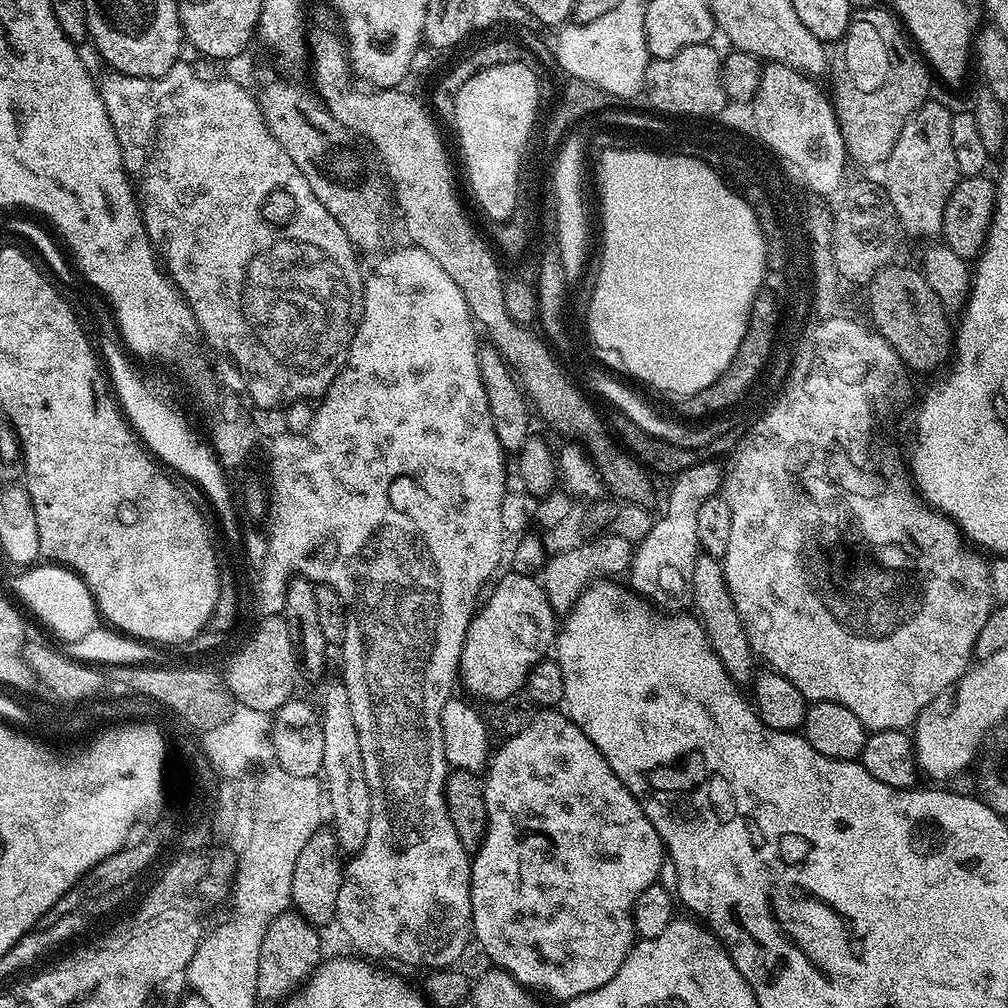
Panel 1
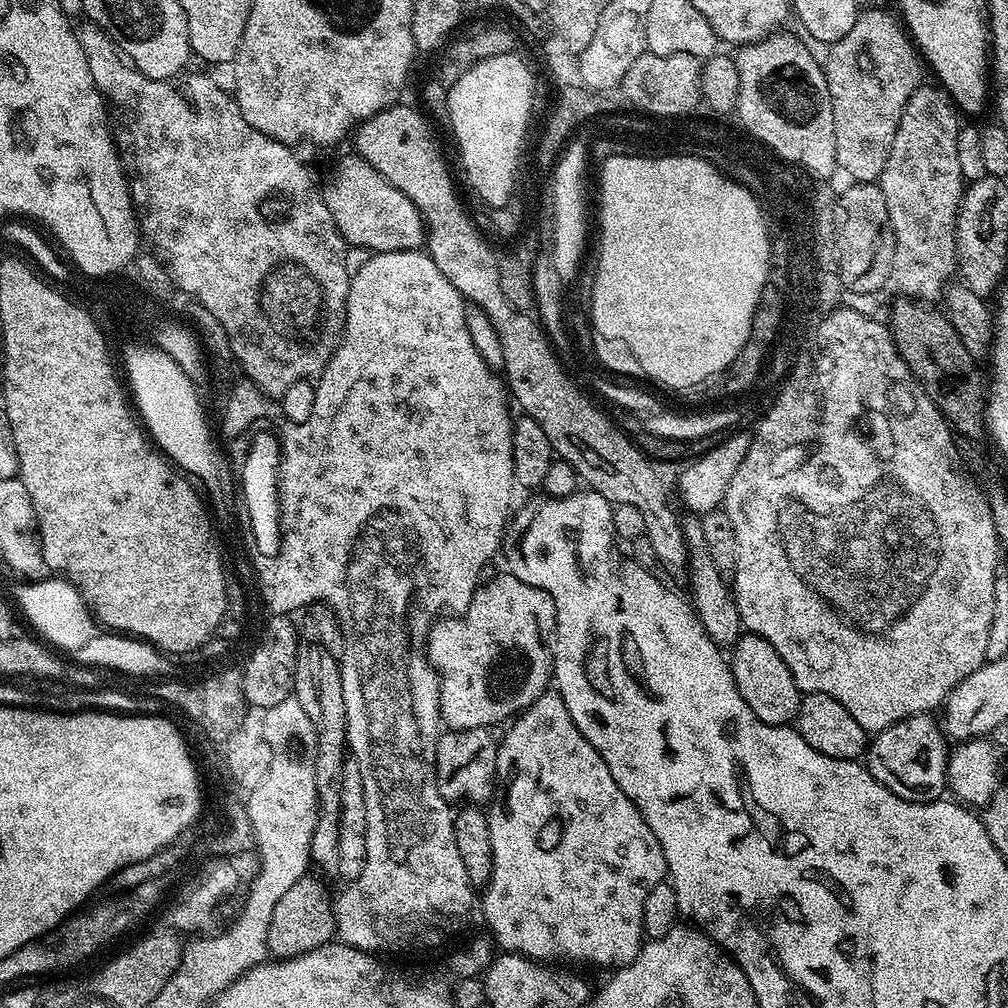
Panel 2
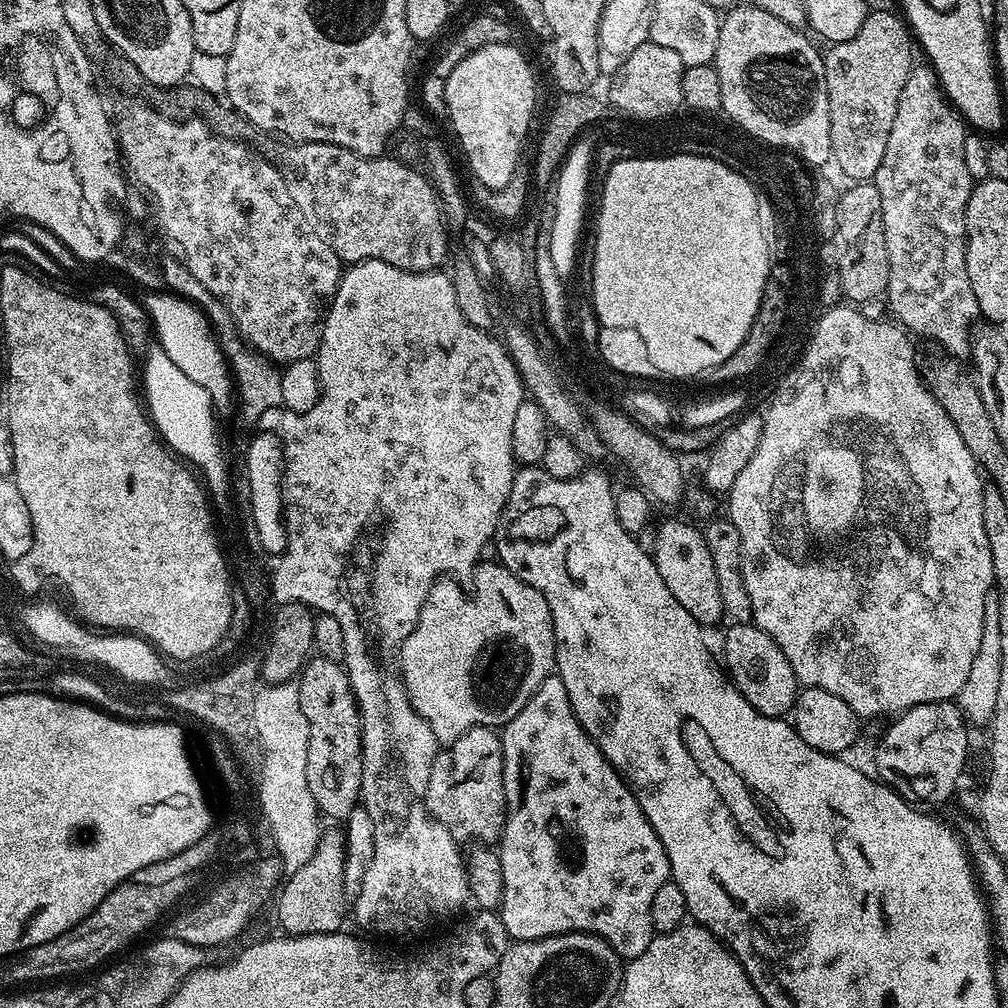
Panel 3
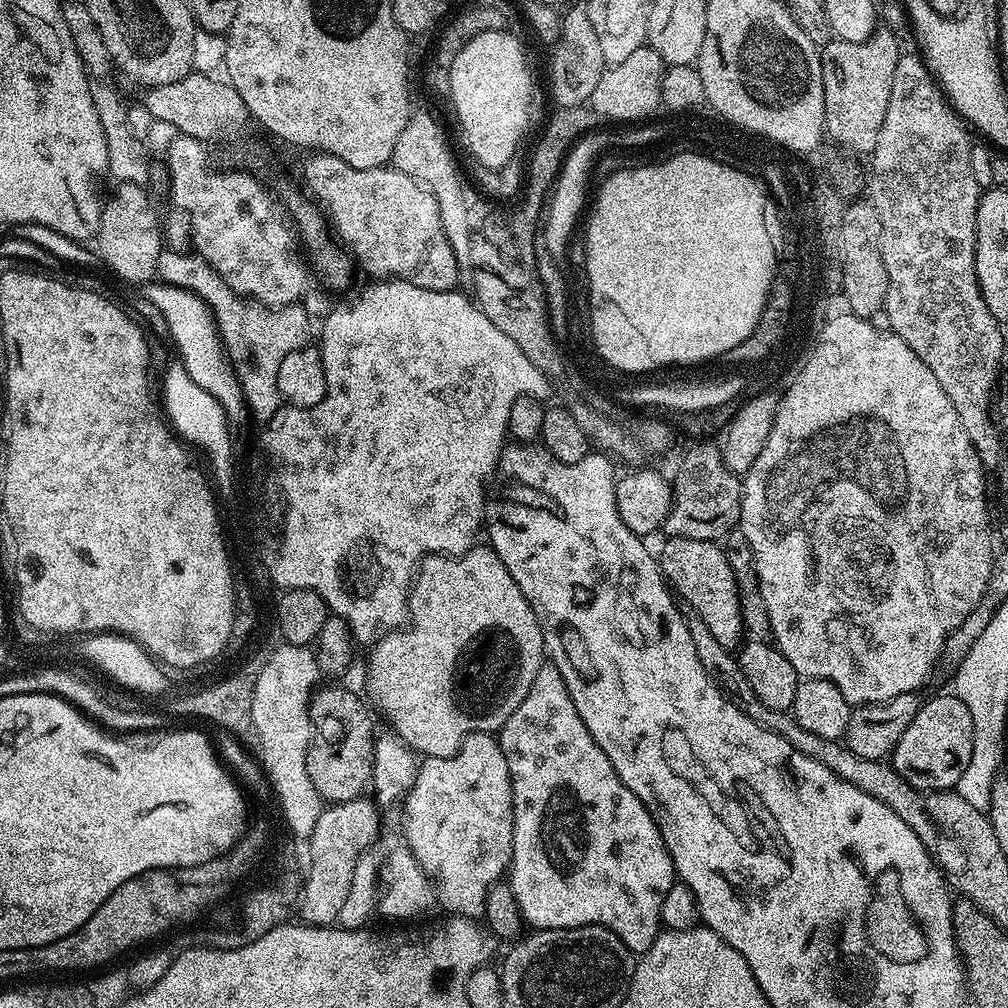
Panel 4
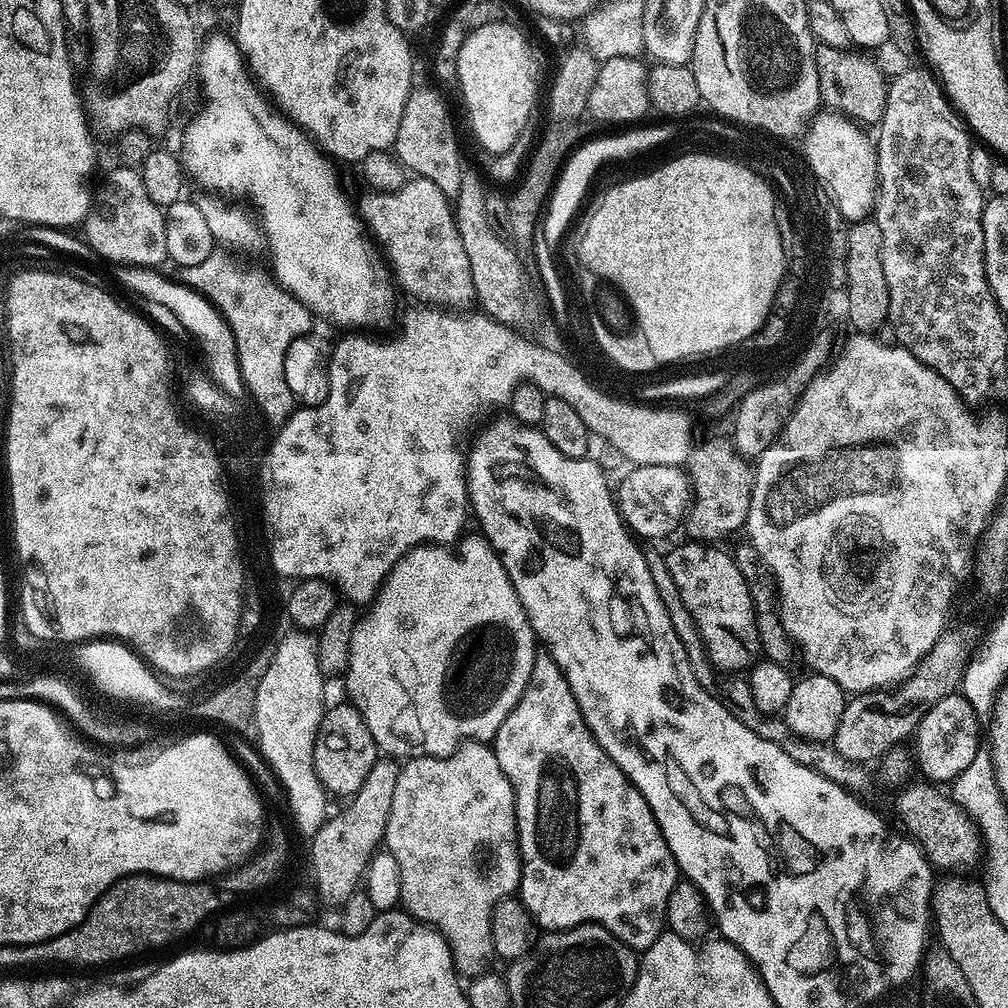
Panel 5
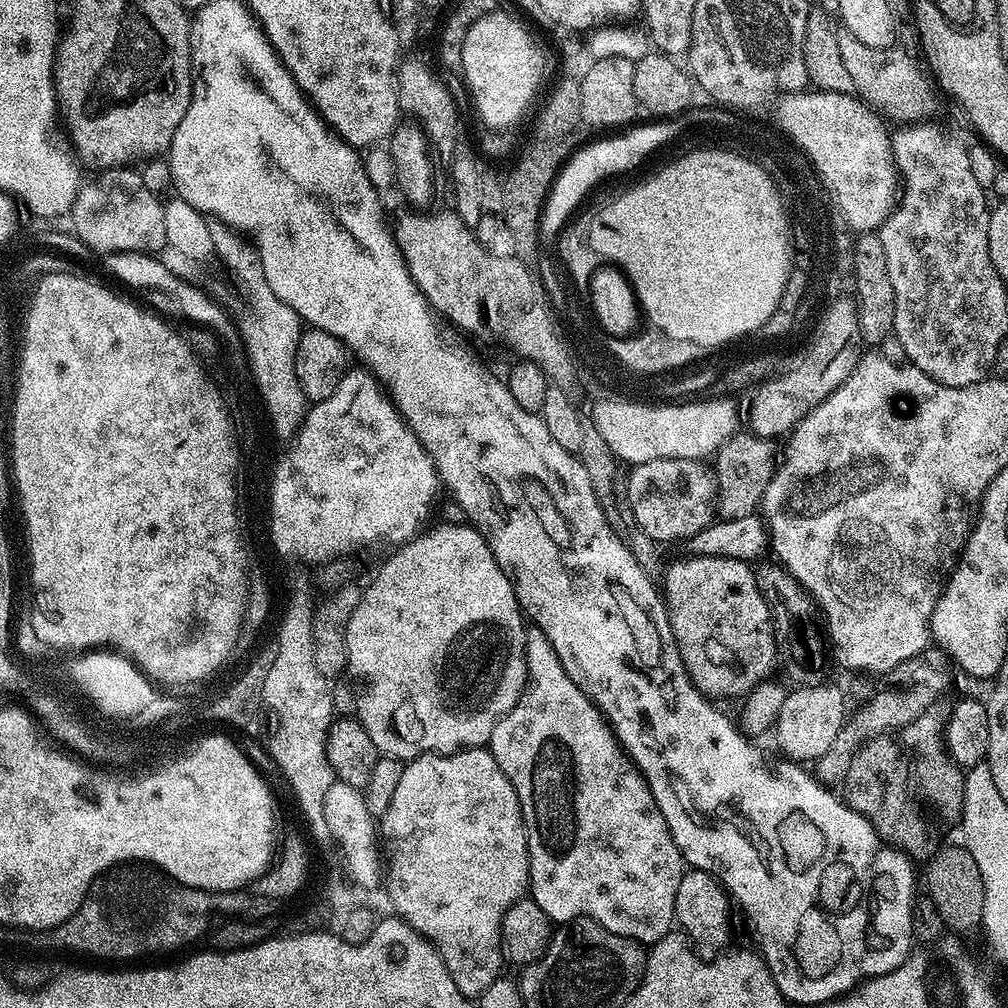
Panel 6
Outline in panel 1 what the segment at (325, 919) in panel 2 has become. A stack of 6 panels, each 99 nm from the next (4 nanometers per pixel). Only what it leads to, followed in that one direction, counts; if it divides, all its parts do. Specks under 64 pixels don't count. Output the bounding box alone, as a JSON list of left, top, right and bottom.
[257,910,320,1001]

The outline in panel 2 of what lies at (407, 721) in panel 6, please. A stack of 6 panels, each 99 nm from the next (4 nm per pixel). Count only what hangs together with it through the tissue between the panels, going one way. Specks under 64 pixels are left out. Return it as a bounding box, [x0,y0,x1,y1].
[426,574,556,729]

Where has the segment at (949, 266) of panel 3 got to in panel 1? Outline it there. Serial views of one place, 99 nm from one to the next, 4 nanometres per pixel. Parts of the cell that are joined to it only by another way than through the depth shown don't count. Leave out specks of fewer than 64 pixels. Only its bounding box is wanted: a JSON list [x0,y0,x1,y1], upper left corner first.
[882,102,962,237]

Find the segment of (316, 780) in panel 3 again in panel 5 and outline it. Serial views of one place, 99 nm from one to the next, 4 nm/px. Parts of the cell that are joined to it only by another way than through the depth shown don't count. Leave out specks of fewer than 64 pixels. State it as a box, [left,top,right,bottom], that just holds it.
[314,702,378,798]

